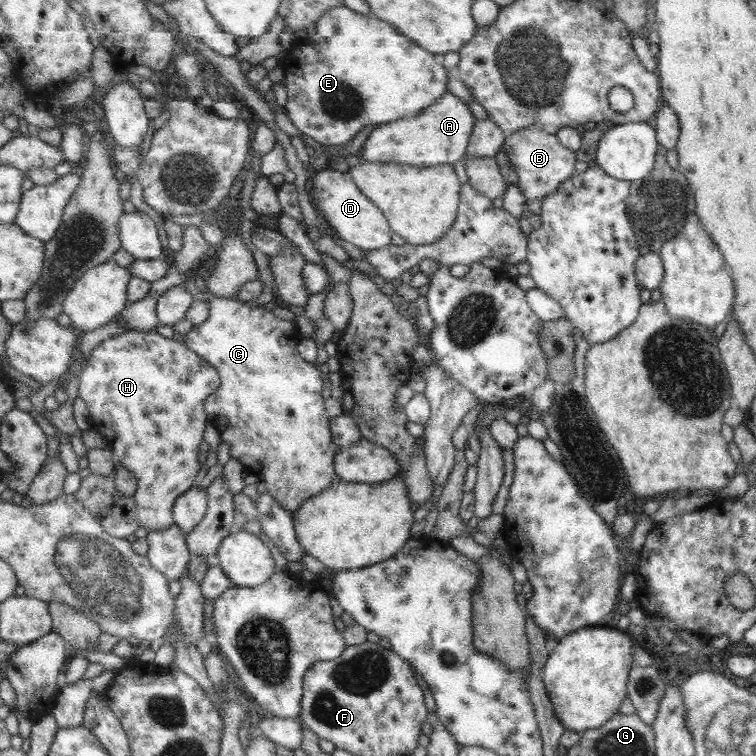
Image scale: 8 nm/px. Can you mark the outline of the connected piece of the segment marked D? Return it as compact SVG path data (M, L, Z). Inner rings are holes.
M328 169L313 178L313 196L317 198L315 210L327 218L337 234L364 251L378 251L389 247L394 236L389 217L361 187L352 171Z

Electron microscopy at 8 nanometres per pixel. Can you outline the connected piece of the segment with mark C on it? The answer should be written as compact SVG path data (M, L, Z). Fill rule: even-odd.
M215 297L210 304L210 318L202 325L196 325L190 334L181 337L188 348L202 356L207 362L210 362L221 373L223 380L222 386L209 396L206 401L205 409L209 412L210 422L214 423L218 432L221 434L221 442L229 442L232 447L233 457L236 458L244 468L256 475L263 475L263 483L268 487L271 495L291 513L295 513L302 505L313 496L324 492L327 488L333 486L334 482L339 480L337 471L337 452L340 450L332 429L332 417L326 410L326 399L324 399L324 388L329 386L326 375L317 364L310 363L299 352L300 343L303 341L302 332L295 321L282 320L274 312L268 312L261 306L244 303L239 299L230 300L230 298Z

